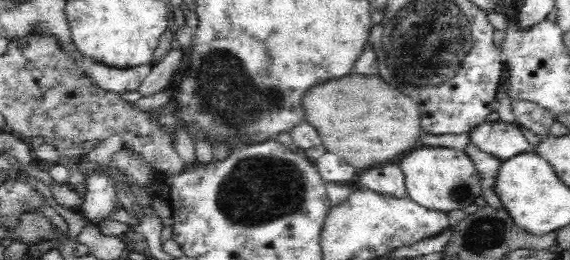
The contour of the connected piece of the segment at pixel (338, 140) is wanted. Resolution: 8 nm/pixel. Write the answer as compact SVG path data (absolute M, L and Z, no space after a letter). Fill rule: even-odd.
M345 76L311 88L303 98L306 121L318 130L326 152L335 152L355 168L370 169L417 148L421 114L413 96L385 84L379 76Z

